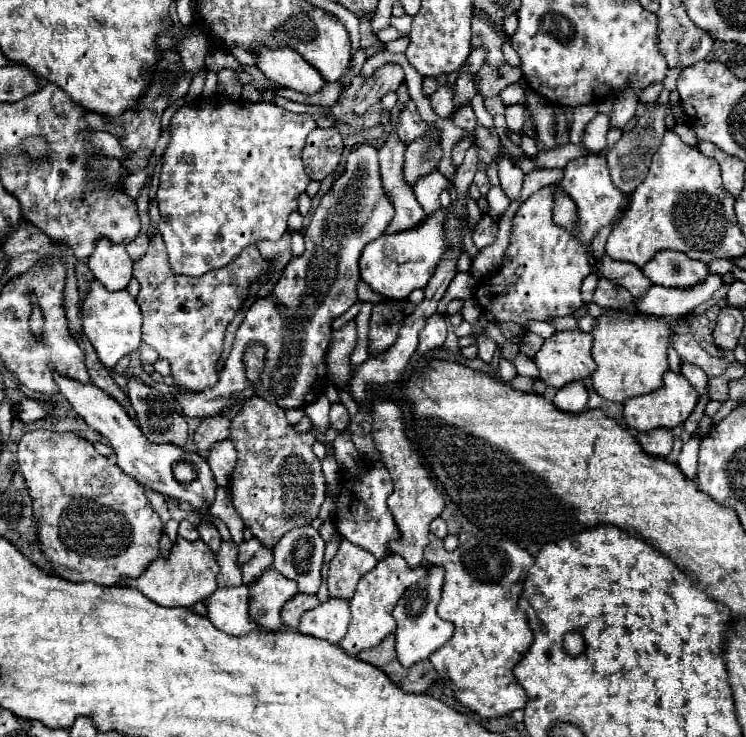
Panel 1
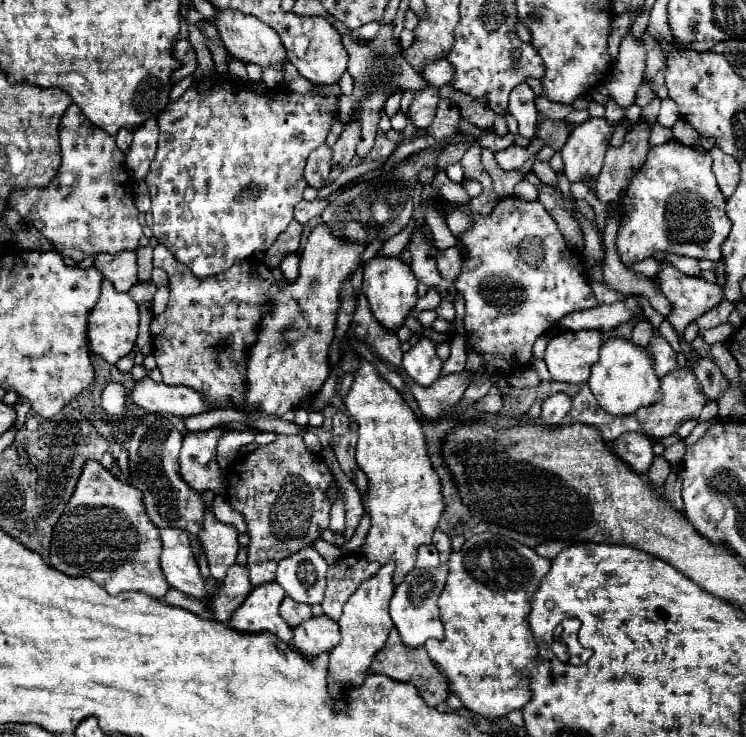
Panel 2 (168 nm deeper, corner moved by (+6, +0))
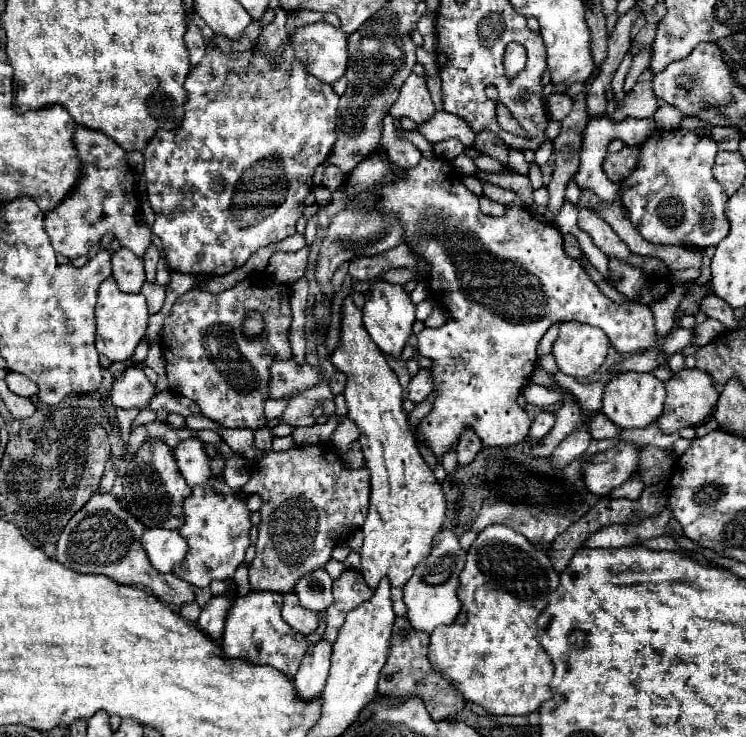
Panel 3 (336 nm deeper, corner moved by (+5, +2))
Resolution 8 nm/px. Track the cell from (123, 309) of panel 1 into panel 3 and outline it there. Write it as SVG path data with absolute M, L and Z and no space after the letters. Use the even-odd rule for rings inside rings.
M109 277L101 283L99 287L99 297L97 297L97 309L95 309L95 317L97 317L97 341L95 347L101 355L109 357L111 361L127 361L133 357L135 347L139 345L139 341L145 335L147 329L147 303L143 295L131 295L131 293L123 293L115 279Z

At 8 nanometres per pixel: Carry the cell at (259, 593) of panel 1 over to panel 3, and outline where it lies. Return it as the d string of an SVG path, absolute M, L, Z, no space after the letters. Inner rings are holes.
M253 591L245 597L237 597L227 613L225 629L221 637L221 649L229 659L245 659L253 665L273 665L289 679L295 677L299 663L307 651L307 637L295 633L281 617L283 595Z

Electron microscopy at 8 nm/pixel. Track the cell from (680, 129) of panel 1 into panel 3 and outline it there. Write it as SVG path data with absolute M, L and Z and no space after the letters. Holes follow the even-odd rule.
M623 147L619 153L609 153L603 161L603 169L607 177L615 183L627 179L635 169L637 155L639 155L639 147Z

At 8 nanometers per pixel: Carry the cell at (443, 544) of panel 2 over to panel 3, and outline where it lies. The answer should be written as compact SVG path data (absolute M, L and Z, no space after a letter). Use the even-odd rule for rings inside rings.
M439 531L435 535L431 553L425 563L415 567L413 577L403 587L403 601L407 605L407 619L413 629L423 633L433 633L439 625L451 625L461 609L461 601L457 597L459 573L463 571L467 551L459 545L459 537L453 531Z

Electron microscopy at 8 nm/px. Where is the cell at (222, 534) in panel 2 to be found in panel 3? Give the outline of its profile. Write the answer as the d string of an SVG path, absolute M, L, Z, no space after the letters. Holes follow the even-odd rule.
M211 479L207 485L191 489L191 495L183 503L183 525L179 533L187 539L189 551L179 569L173 569L177 577L195 585L209 587L213 579L233 579L237 567L245 559L245 551L251 545L251 511L247 509L247 493L243 489L233 491L223 479Z

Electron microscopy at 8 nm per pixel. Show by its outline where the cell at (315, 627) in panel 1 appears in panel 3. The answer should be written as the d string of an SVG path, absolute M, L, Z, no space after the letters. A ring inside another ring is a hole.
M323 639L307 649L301 667L293 679L295 697L299 701L311 701L321 695L329 673L329 659L331 659L331 645Z

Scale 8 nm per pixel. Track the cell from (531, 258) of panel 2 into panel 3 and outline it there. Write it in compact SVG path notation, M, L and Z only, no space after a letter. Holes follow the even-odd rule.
M379 151L365 157L347 177L349 199L355 199L365 187L365 191L375 191L375 207L379 213L399 219L405 243L411 245L415 255L429 263L429 285L449 313L449 321L445 325L425 327L417 335L419 355L433 361L429 371L435 379L437 391L433 409L417 427L417 439L437 459L459 445L459 437L465 429L473 429L483 447L491 449L505 449L527 439L531 419L517 405L517 397L537 365L537 343L553 323L581 321L595 325L603 329L619 353L637 353L655 345L655 321L651 309L639 303L615 303L605 297L591 279L575 271L575 267L581 265L565 255L563 237L553 225L537 221L531 213L527 213L527 209L519 207L507 209L507 215L501 219L483 215L479 209L479 197L473 195L459 179L461 173L455 173L451 163L439 157L423 157L419 165L393 173L391 165L379 157Z

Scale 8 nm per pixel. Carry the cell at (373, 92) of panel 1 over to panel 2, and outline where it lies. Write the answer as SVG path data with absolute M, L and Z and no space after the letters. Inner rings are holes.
M352 121L344 125L344 131L340 133L338 141L334 143L332 151L332 167L348 167L352 157L356 155L356 143L360 141L360 123Z

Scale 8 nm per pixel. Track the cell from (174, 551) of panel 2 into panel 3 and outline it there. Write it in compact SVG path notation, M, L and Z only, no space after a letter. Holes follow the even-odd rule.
M162 527L145 529L141 545L145 553L149 551L151 565L161 573L171 573L187 555L187 541L177 531L167 531Z

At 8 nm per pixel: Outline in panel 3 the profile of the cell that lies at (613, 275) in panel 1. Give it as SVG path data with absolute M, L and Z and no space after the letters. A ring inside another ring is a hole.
M479 155L479 157L475 157L473 163L475 163L477 169L487 171L487 173L491 173L491 171L511 171L509 167L501 167L501 163L495 163L495 159L489 159L487 155Z

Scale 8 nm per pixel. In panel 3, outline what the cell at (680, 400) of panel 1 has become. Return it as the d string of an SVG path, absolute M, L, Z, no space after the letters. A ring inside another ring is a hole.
M681 369L679 377L673 375L667 383L667 397L665 397L665 411L663 415L657 419L657 425L663 433L675 433L683 427L697 427L701 425L705 419L711 417L713 407L719 399L719 393L711 381L709 373L703 373L699 369Z

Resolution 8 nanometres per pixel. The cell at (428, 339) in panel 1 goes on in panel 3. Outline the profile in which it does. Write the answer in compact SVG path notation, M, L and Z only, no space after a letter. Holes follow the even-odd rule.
M421 369L409 383L409 399L419 405L427 399L427 395L433 391L433 377L431 377L431 371L427 369Z

